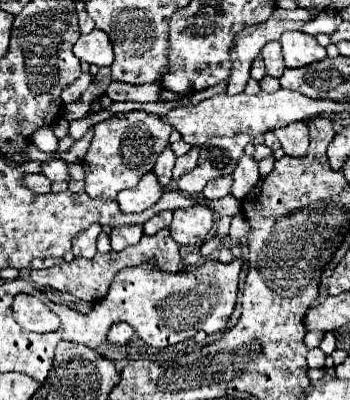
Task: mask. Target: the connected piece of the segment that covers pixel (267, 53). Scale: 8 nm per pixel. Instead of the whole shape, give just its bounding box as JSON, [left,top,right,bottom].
[261,41,285,77]

